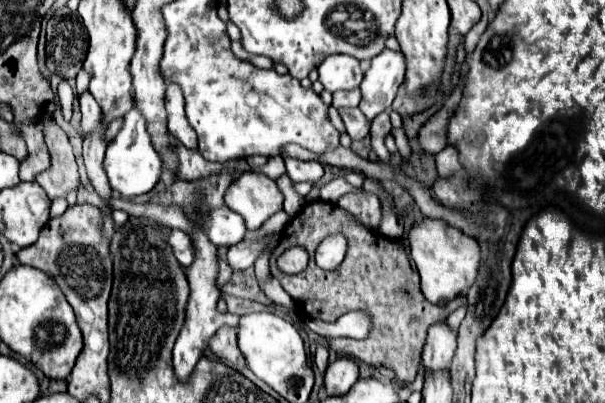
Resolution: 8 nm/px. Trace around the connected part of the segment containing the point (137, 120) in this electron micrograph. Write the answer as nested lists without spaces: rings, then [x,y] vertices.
[[[133,107],[125,115],[123,129],[109,143],[103,167],[105,167],[105,173],[109,177],[111,189],[119,191],[121,197],[125,197],[125,199],[131,199],[135,195],[143,195],[143,193],[151,191],[155,187],[155,183],[159,181],[161,157],[151,143],[151,137],[147,133],[147,125],[145,125],[145,117],[141,115],[141,111],[137,107]]]

